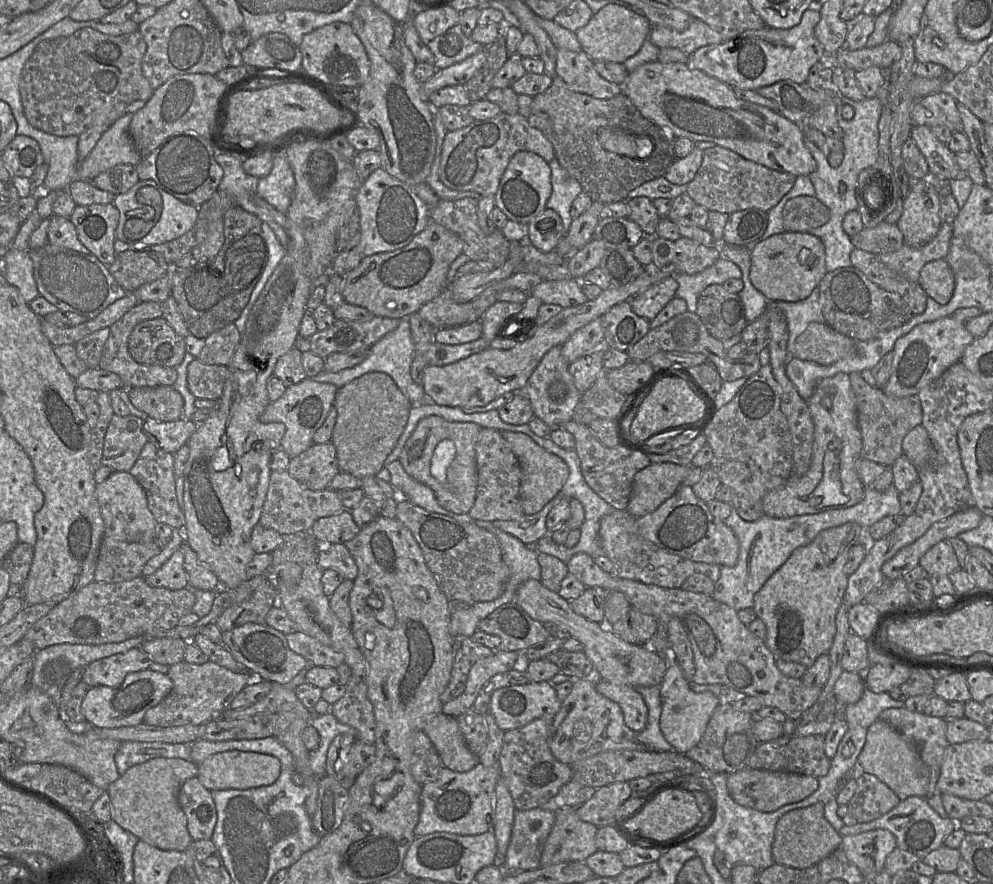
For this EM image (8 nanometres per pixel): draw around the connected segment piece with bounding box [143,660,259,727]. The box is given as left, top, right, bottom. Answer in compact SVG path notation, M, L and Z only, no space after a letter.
M211 660L203 664L191 664L185 661L170 666L167 675L172 680L170 692L157 705L147 710L143 723L159 727L183 725L201 725L221 718L230 709L236 695L246 686L256 683L256 673L235 673Z

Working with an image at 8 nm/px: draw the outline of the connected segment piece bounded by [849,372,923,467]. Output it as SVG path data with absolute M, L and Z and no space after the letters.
M858 372L850 373L849 378L856 399L857 418L862 436L862 457L890 467L903 455L904 437L922 423L921 402L917 395L888 396L883 388L869 385Z

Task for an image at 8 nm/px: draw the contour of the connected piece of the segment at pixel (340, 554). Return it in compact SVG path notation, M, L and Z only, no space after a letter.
M318 544L317 561L323 571L332 569L344 579L354 581L358 574L357 565L344 544Z

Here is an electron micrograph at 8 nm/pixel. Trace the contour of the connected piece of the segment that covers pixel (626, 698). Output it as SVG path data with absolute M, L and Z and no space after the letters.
M595 680L596 690L621 707L625 724L633 731L642 731L648 720L648 709L642 695L632 686L606 680Z

